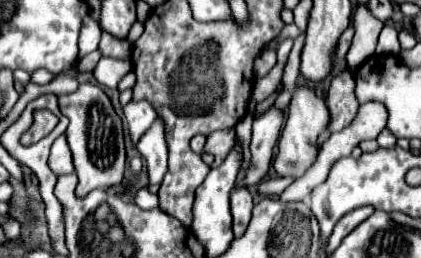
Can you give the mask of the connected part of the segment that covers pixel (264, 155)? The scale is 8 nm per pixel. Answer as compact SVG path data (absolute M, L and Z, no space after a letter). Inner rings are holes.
M275 104L269 106L269 110L265 110L259 118L255 118L251 144L249 144L253 166L247 170L247 178L237 182L235 188L251 188L267 174L273 158L273 146L279 140L283 120L285 120L285 112L279 110Z

